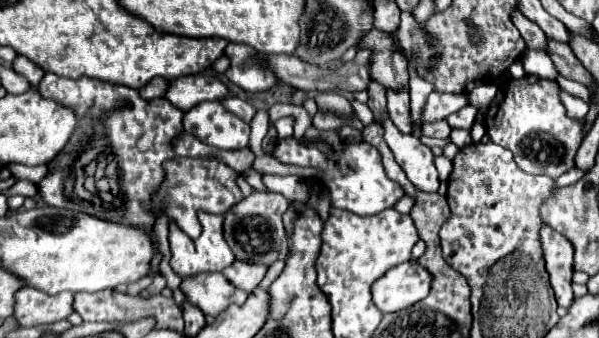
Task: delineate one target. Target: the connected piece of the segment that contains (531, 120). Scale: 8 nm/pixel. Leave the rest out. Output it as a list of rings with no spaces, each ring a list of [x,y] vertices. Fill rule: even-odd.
[[[527,75],[523,79],[509,79],[503,83],[487,109],[485,125],[493,143],[513,151],[515,163],[533,175],[557,177],[575,165],[573,157],[583,141],[581,121],[567,117],[565,105],[559,97],[559,83]]]

